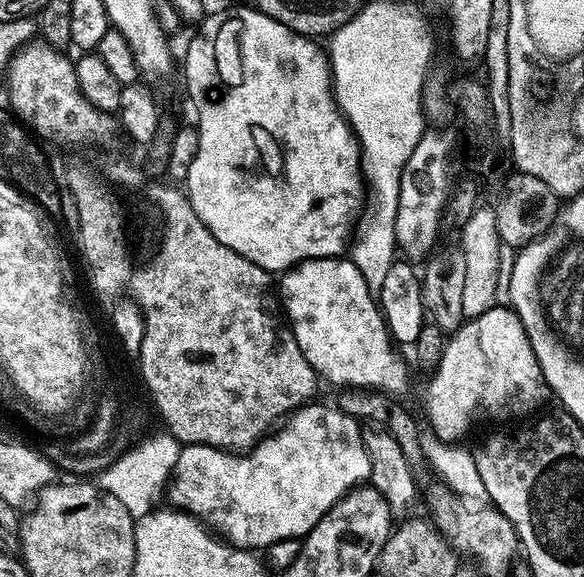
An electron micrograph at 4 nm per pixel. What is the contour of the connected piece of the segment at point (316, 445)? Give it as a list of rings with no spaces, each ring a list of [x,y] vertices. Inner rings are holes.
[[[316,404],[301,405],[279,428],[261,437],[246,455],[215,449],[213,445],[184,445],[167,480],[166,497],[172,500],[169,502],[191,513],[227,544],[241,549],[264,551],[269,545],[291,537],[303,539],[334,502],[370,478],[370,459],[364,450],[361,422],[339,407],[331,409],[328,405]]]

